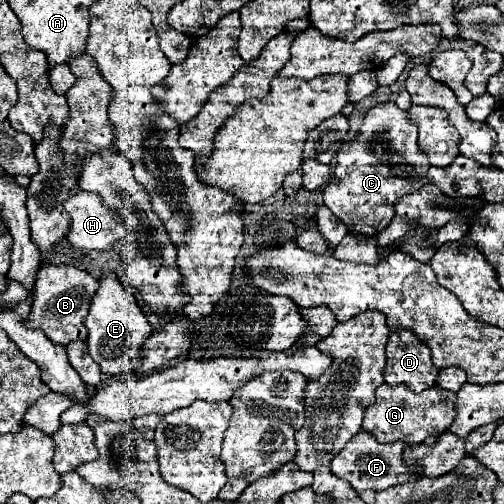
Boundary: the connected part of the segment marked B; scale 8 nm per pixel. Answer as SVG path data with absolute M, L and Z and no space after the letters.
M46 265L38 271L34 283L34 301L30 317L24 321L30 329L40 329L52 343L68 345L78 339L86 339L84 317L88 315L90 301L98 289L98 279L78 269L76 265Z

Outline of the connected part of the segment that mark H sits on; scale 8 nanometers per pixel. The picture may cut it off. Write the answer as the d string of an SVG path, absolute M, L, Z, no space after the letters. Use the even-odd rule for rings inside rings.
M80 191L64 203L64 209L72 219L66 239L80 251L108 249L128 233L118 213L104 207L96 193Z

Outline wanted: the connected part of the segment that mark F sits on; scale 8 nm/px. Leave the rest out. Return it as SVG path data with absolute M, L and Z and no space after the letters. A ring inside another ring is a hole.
M360 431L360 433L356 433L356 437L352 437L352 441L348 441L344 451L332 459L330 469L336 477L348 481L354 489L384 491L392 485L400 485L400 483L406 483L406 481L420 477L420 473L412 473L412 469L408 469L408 463L402 457L406 447L408 445L404 445L402 441L382 445L372 435L368 435L366 431Z

